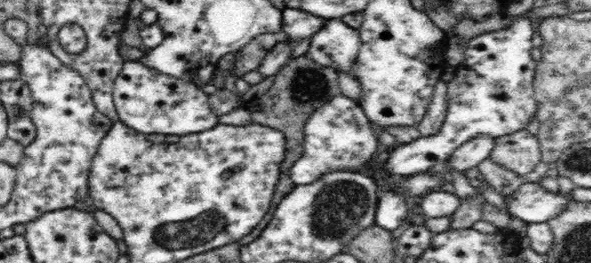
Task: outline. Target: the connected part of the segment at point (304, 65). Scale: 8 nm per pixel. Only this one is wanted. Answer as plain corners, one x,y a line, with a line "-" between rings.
309,55
299,56
290,59
275,75
274,82
267,93
263,94
260,98
251,100
246,103
246,108
251,112
251,123
269,126
277,130
281,130
285,134
286,151
283,163
281,163
281,175
279,175
279,182
269,211
265,213
265,217
261,220
255,229
241,237
238,243
241,246
247,245
255,241
260,233
265,229
269,221
273,218
273,214
279,201
287,195
296,184
293,183
291,177
288,175
289,167
299,159
302,155
302,143
304,141
303,128
305,127
306,120
318,107
321,107
325,102
329,101
332,96
341,94
341,87
337,81
337,70
329,66
322,66
315,63

